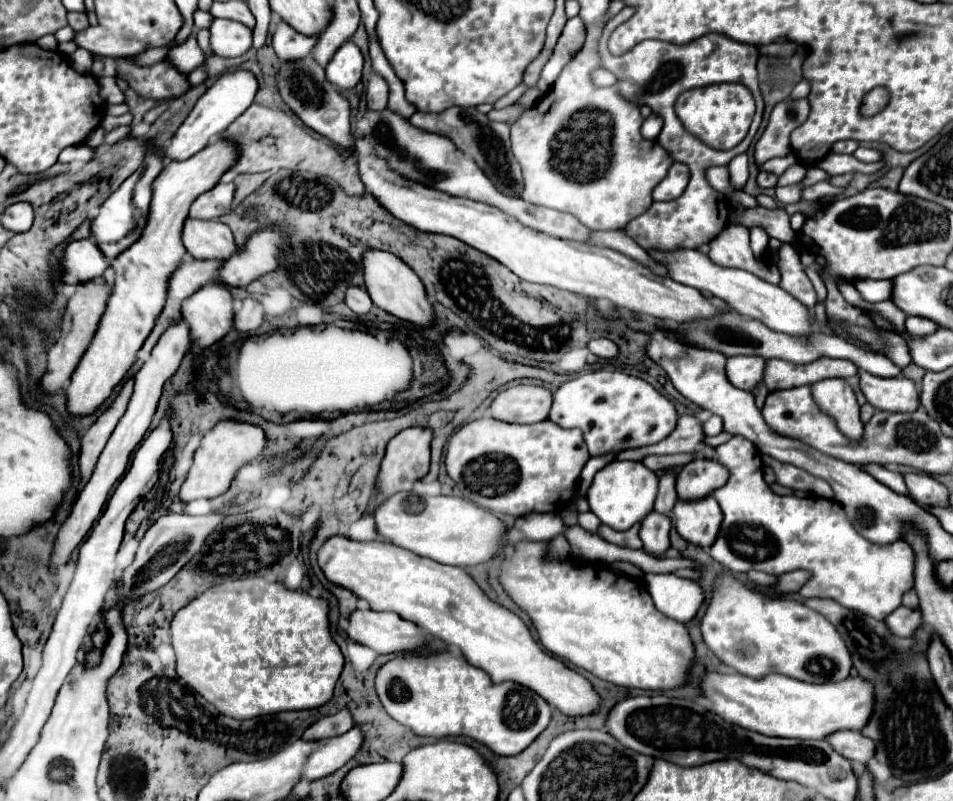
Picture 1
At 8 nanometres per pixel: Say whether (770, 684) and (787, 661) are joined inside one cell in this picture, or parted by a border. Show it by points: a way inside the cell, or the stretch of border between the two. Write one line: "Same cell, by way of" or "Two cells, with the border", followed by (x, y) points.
Two cells, with the border (727, 670), (752, 678), (764, 677), (770, 674), (781, 674), (804, 681), (805, 683), (814, 684), (838, 683), (850, 677)

